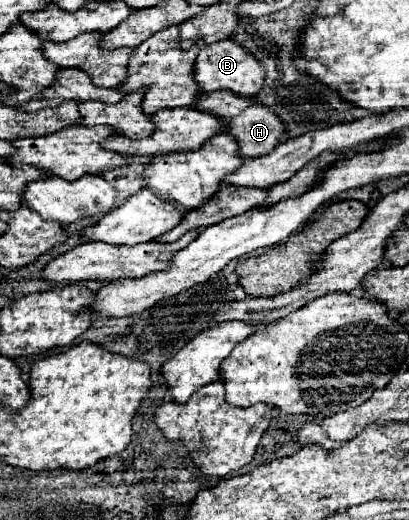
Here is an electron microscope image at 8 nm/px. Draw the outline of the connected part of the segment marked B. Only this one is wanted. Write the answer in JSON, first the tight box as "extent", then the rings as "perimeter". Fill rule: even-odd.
{"extent":[195,39,267,97],"perimeter":[[[225,39],[219,43],[211,43],[211,45],[199,43],[199,47],[201,51],[195,61],[195,79],[199,81],[201,89],[205,89],[207,93],[229,89],[243,97],[255,97],[263,89],[265,77],[267,77],[263,65],[259,65],[259,61],[251,57],[251,53],[243,49],[239,43],[235,43],[233,39]]]}

